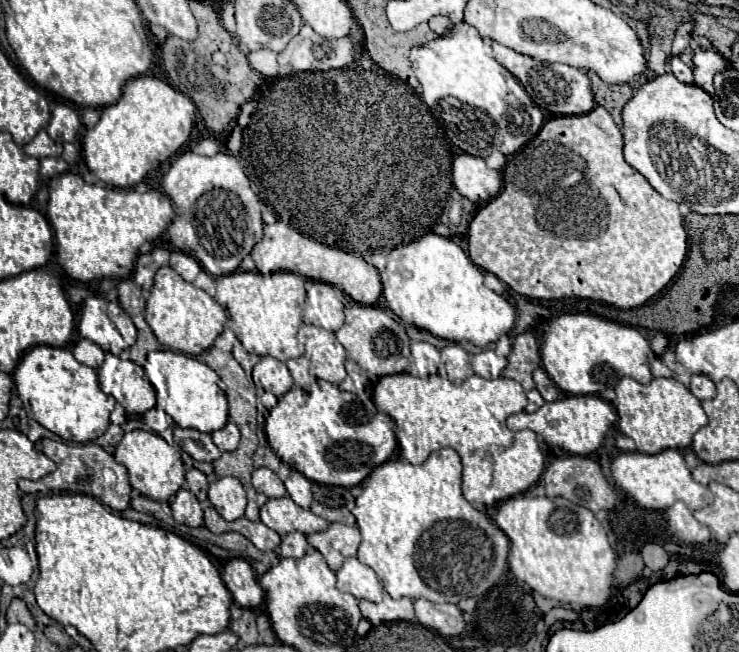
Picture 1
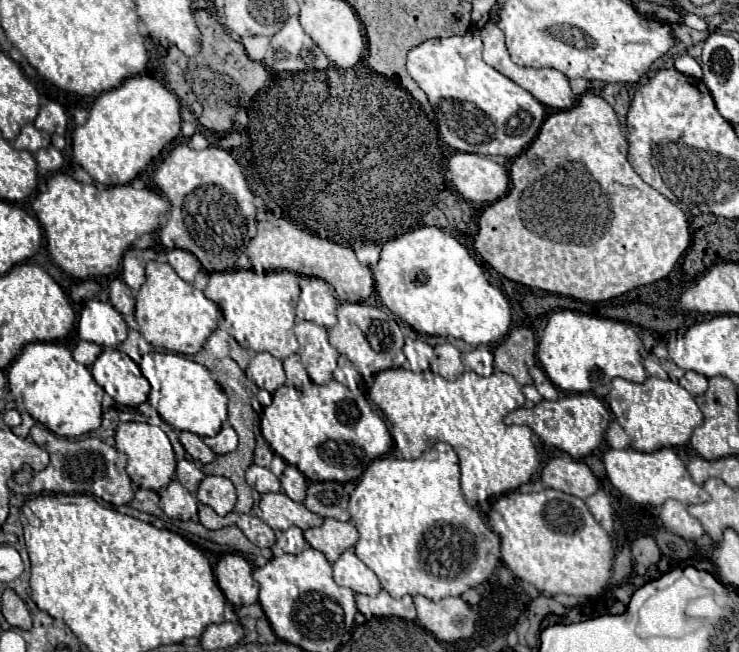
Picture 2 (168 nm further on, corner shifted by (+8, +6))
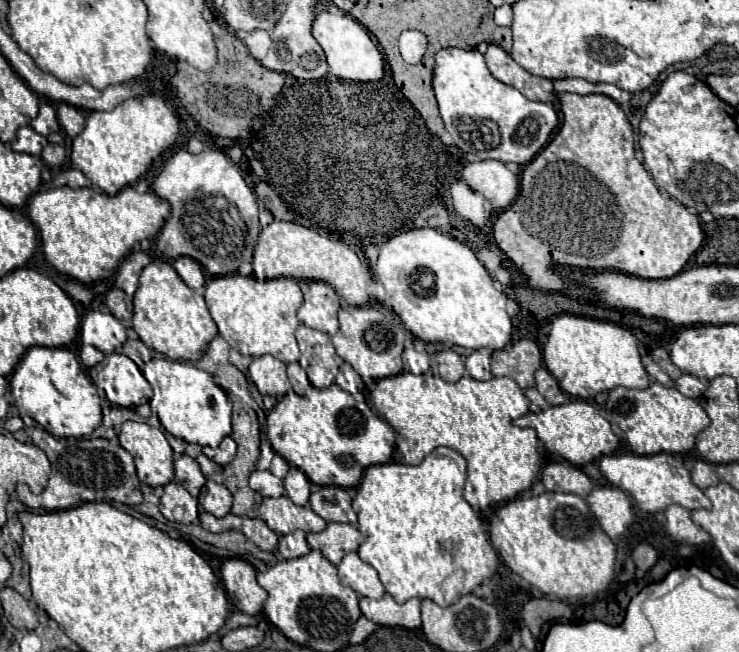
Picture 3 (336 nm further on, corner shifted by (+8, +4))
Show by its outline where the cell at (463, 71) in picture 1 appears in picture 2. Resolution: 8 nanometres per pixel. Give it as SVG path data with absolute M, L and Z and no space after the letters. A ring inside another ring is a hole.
M468 30L464 36L426 40L408 52L406 66L408 74L428 96L442 140L460 152L474 152L484 156L500 154L506 158L516 158L536 138L540 124L546 118L544 106L530 92L482 60L482 40L478 30Z

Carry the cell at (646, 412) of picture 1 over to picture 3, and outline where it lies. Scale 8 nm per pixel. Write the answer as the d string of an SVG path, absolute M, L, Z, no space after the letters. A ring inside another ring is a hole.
M658 382L650 384L646 390L632 388L614 388L608 394L608 402L604 406L604 416L608 422L616 424L636 454L684 454L694 448L696 436L710 426L710 418L704 408L676 388L666 388Z

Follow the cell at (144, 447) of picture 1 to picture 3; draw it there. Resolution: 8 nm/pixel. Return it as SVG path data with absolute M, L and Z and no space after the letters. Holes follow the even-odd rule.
M124 422L118 438L122 448L132 454L142 484L164 486L170 482L170 476L174 476L174 454L160 428L144 422Z

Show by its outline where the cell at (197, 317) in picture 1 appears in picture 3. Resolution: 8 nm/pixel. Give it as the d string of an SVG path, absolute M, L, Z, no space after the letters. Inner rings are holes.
M166 260L150 262L140 274L140 286L134 294L132 328L148 348L162 352L172 360L184 360L184 362L200 360L208 344L218 334L216 322L212 320L206 308L204 296L184 286L182 278Z

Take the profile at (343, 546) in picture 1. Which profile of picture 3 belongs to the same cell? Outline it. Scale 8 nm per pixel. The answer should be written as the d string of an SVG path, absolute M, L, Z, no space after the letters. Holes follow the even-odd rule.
M330 522L328 528L318 534L306 534L306 540L312 548L320 550L332 564L340 564L342 556L358 550L364 542L364 536L358 528L346 523Z

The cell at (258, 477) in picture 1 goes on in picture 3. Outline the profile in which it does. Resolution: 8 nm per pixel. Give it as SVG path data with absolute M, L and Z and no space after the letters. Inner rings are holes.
M252 472L250 476L250 488L260 492L262 496L282 496L284 494L284 482L280 478L276 478L270 472Z

